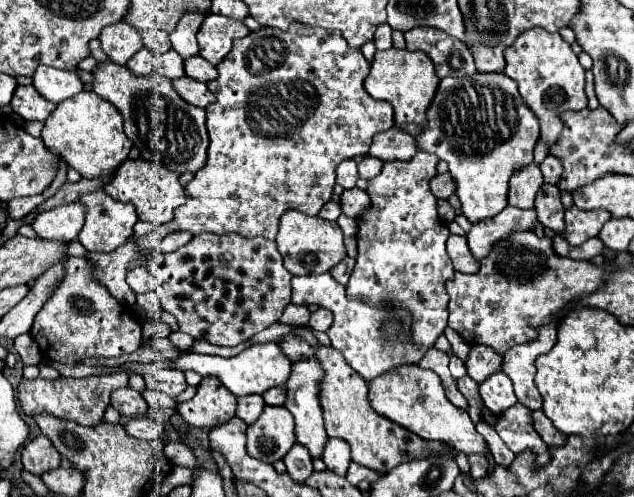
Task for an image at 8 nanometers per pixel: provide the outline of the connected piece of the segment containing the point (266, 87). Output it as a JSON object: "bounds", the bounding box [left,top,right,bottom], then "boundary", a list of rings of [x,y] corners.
{"bounds":[127,25,395,255],"boundary":[[[293,25],[289,31],[279,31],[279,29],[273,29],[273,27],[265,27],[257,33],[251,33],[243,39],[237,39],[233,43],[233,49],[229,51],[229,55],[217,65],[217,71],[219,71],[219,79],[207,83],[209,91],[217,97],[217,101],[205,109],[207,111],[207,129],[209,129],[209,139],[211,139],[211,145],[209,145],[209,151],[207,151],[207,163],[205,163],[203,169],[197,171],[195,179],[187,185],[187,203],[175,211],[173,221],[157,225],[155,231],[151,231],[145,237],[139,237],[139,235],[133,233],[127,239],[127,241],[133,241],[139,247],[141,255],[149,255],[149,253],[157,251],[159,245],[161,245],[161,239],[165,239],[165,235],[169,235],[173,231],[189,231],[193,235],[199,235],[199,233],[205,233],[205,231],[215,233],[215,235],[241,233],[241,235],[247,235],[247,237],[261,235],[261,237],[267,237],[267,239],[275,239],[279,219],[285,211],[297,209],[297,211],[301,211],[305,215],[311,215],[311,217],[317,215],[321,211],[321,207],[327,201],[331,201],[333,187],[335,187],[335,169],[337,169],[337,165],[343,159],[355,159],[357,155],[367,155],[373,135],[377,135],[381,131],[387,131],[395,125],[393,107],[385,101],[375,101],[363,89],[363,81],[369,73],[369,61],[361,55],[359,49],[351,49],[345,43],[343,35],[337,33],[337,31],[327,33],[327,31],[321,31],[319,27],[305,27],[305,25]]]}

